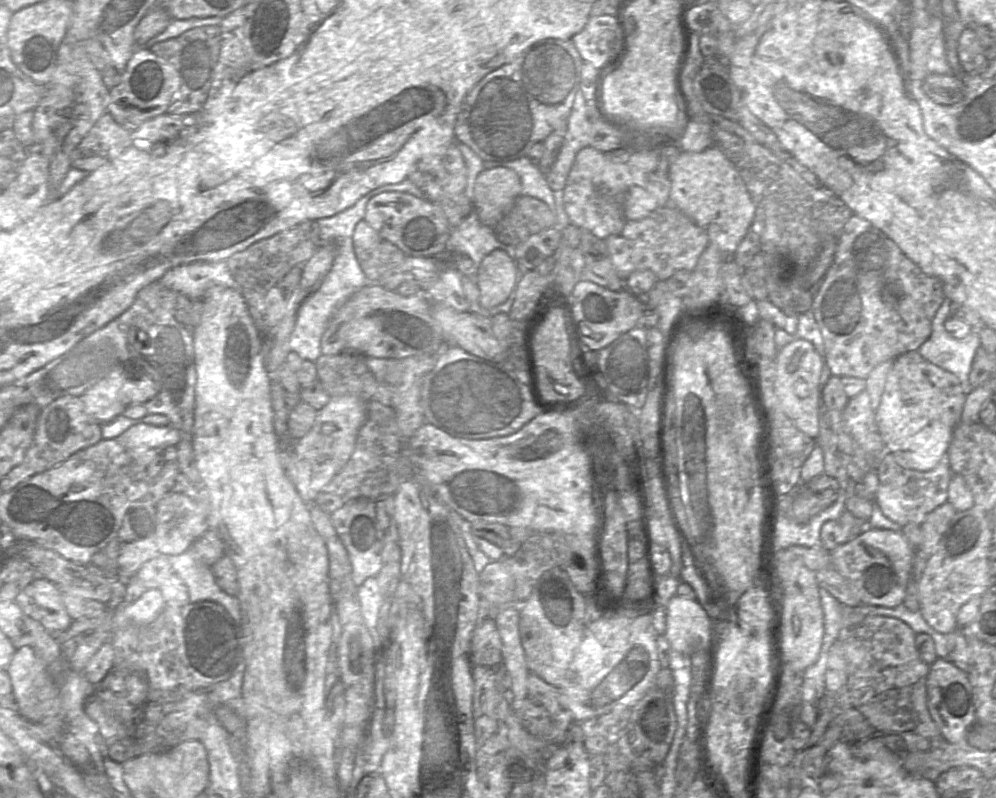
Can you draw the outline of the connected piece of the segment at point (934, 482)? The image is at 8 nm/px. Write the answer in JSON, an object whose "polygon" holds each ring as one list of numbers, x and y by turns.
{"polygon":[[887,450,879,456,876,472,874,499,882,511,900,524,914,525,921,525,935,506,947,500,948,484,953,474,947,458,932,469,917,469,904,466]]}

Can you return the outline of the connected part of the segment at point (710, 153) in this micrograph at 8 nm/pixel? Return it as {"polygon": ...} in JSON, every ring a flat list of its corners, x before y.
{"polygon":[[717,146,701,152,681,152,671,168,670,199,702,226,722,254,734,254,754,218,754,198,739,171]]}

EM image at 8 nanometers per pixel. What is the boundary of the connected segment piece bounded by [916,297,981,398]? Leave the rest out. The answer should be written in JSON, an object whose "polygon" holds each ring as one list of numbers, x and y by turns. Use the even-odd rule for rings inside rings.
{"polygon":[[944,297,930,328,927,341,916,351,936,366,950,370,958,378,965,394,970,392,970,372,976,355,980,352,980,338,976,329,965,338,951,336,944,321,950,314,951,301]]}

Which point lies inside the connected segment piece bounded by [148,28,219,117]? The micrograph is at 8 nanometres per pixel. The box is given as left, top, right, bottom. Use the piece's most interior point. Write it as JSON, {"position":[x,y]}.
{"position":[194,54]}

